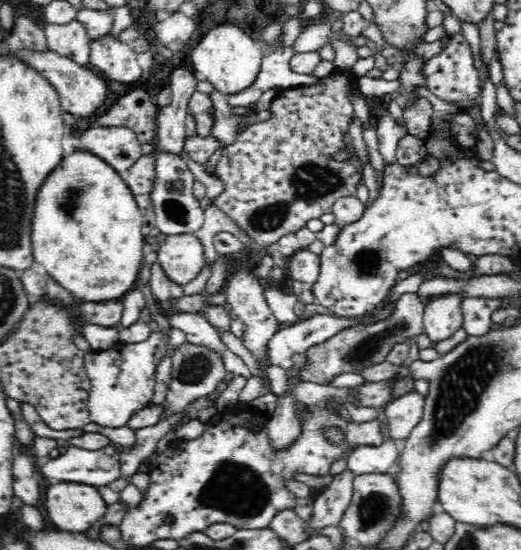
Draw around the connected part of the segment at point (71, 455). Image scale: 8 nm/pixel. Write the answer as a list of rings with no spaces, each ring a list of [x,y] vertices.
[[[72,445],[67,446],[65,455],[49,459],[39,467],[45,483],[48,479],[60,482],[82,482],[90,486],[108,486],[122,477],[120,455],[114,446],[98,451],[87,451]]]

